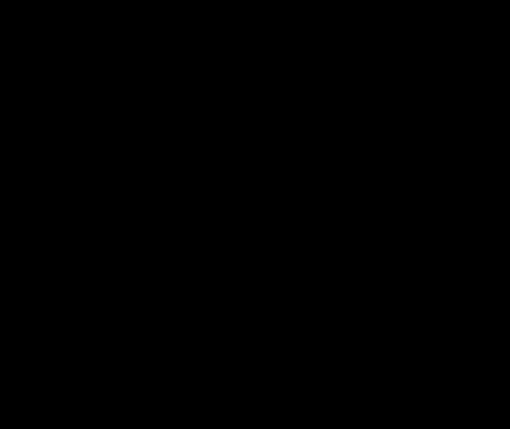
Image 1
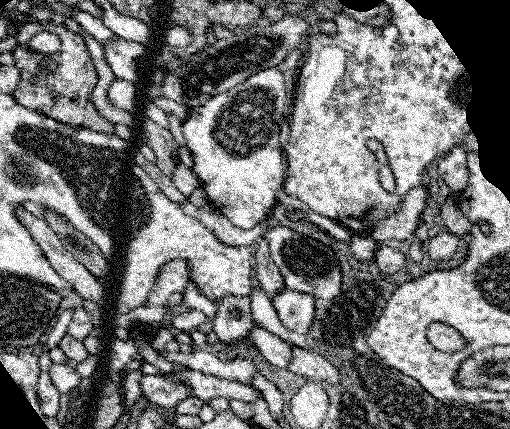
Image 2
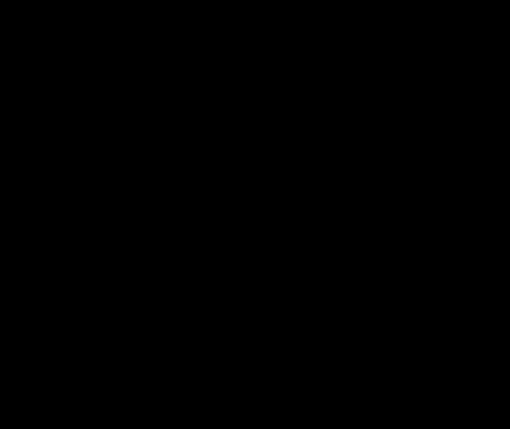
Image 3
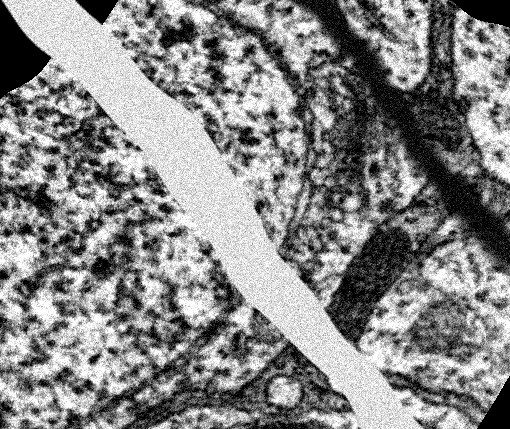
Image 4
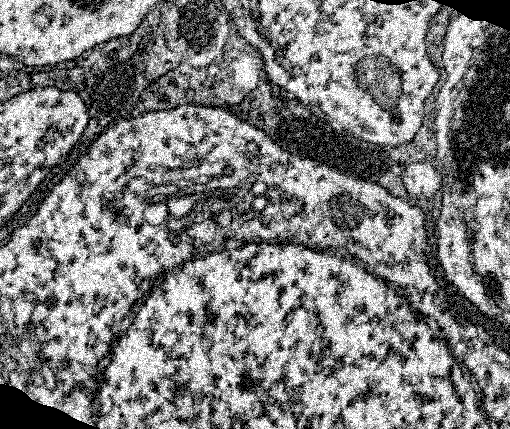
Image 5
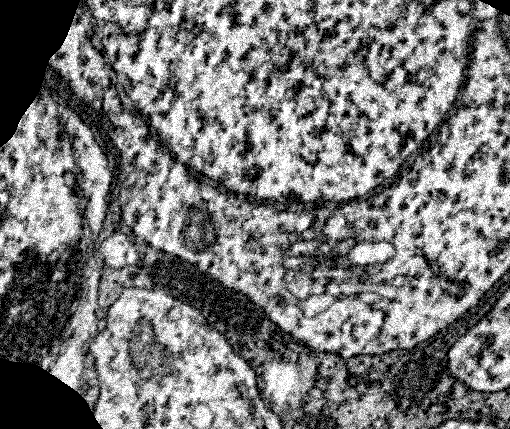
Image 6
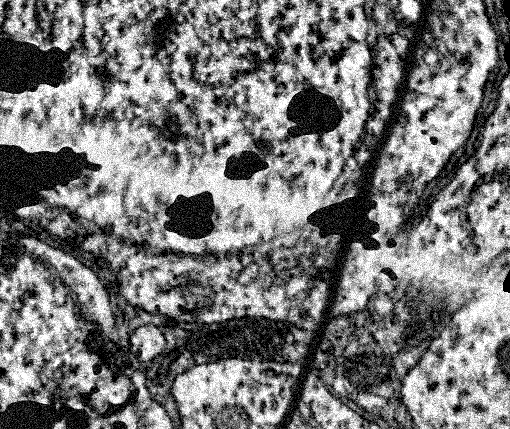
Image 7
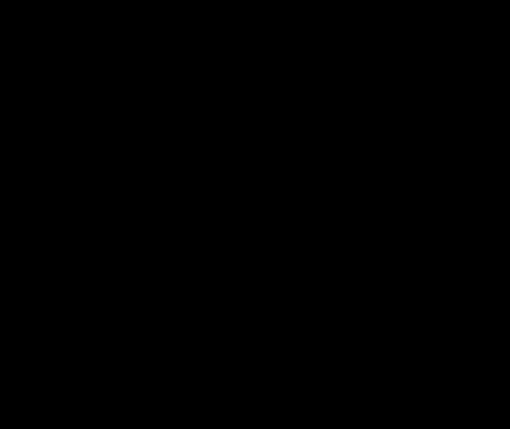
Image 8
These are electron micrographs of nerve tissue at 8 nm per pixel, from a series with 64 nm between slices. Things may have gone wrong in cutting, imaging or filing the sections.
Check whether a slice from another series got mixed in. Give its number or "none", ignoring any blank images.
2

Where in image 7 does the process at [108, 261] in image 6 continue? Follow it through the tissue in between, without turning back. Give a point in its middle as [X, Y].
[148, 342]

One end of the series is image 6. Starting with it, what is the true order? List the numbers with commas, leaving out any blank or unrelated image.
6, 5, 4, 7

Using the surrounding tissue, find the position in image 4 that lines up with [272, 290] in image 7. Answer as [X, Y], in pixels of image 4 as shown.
[346, 225]

